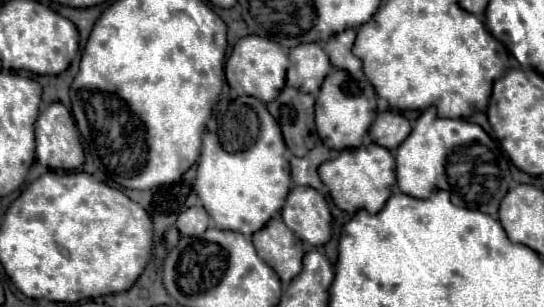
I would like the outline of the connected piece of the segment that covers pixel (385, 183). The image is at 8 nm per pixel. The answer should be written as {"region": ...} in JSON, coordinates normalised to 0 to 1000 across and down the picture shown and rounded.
{"region":[[[675,463],[660,482],[631,489],[616,521],[605,521],[586,541],[586,573],[597,606],[608,619],[612,658],[634,691],[656,691],[660,678],[693,697],[700,671],[722,625],[726,606],[726,515],[704,476]]]}

